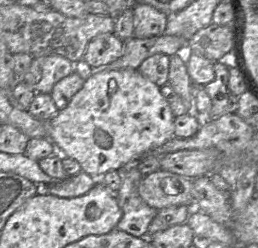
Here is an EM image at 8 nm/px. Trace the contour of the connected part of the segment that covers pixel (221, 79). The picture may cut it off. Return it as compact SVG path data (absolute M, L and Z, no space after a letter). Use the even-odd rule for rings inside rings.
M215 61L213 69L215 72L214 80L204 85L212 106L208 115L202 116L202 119L213 119L235 113L238 108L239 98L232 94L228 88L229 67L220 61Z

